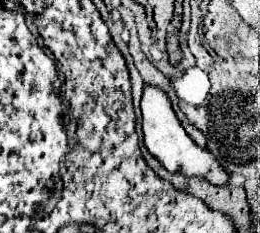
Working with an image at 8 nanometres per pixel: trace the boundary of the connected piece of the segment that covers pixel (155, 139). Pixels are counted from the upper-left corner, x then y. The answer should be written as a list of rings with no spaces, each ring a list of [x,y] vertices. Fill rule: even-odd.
[[[151,84],[145,86],[143,98],[141,98],[141,118],[143,118],[141,126],[143,126],[143,142],[145,142],[145,148],[169,172],[179,172],[183,176],[201,176],[201,178],[207,178],[213,184],[227,184],[229,182],[229,174],[219,164],[219,160],[215,160],[215,156],[209,150],[199,148],[189,138],[189,134],[185,132],[185,128],[181,126],[179,118],[175,116],[173,108],[171,108],[171,100],[165,96],[165,92],[161,88],[155,88]]]

